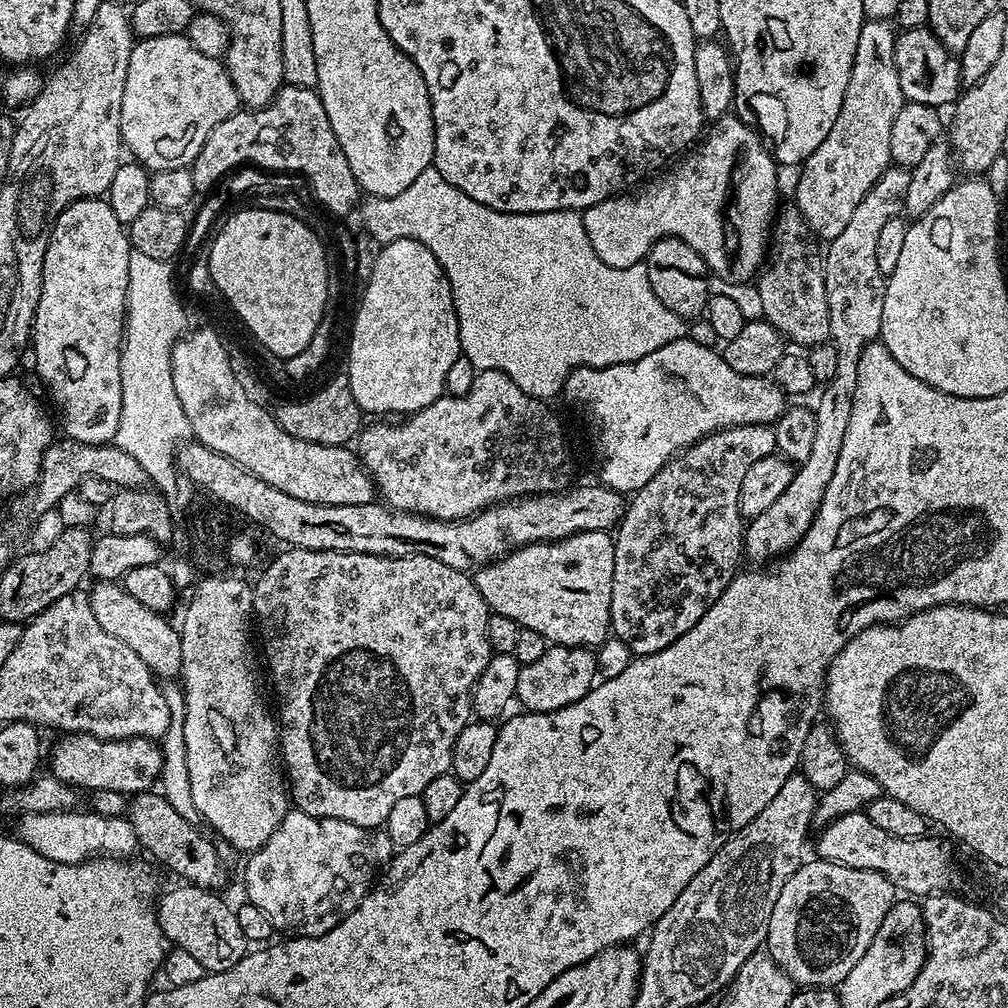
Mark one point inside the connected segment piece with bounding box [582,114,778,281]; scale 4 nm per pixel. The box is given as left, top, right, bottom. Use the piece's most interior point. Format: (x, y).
(721, 199)

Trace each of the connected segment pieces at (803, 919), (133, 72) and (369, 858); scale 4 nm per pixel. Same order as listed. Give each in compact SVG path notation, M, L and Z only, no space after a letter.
M823 858L815 859L801 863L800 869L782 886L782 894L778 894L778 902L774 902L774 914L770 914L766 951L791 978L793 985L832 988L839 986L846 974L854 970L858 958L866 954L866 946L874 942L874 934L878 934L882 918L890 914L896 903L898 890L885 876L874 870L842 866Z
M187 35L159 36L149 40L137 39L130 54L130 70L126 70L126 91L122 93L120 139L123 147L133 152L135 159L152 172L187 168L202 150L210 130L241 107L234 82L219 59L206 57L196 50Z
M290 810L282 818L282 822L278 822L278 828L274 830L274 834L270 834L270 838L266 838L266 842L257 852L251 853L247 857L248 865L244 868L244 892L248 896L245 897L247 903L258 906L258 910L263 910L269 916L272 927L277 933L288 932L284 934L292 938L298 936L321 936L330 930L334 930L334 926L341 924L359 906L362 898L368 895L370 889L373 887L378 873L391 861L393 855L394 849L392 843L390 842L388 833L383 830L363 828L362 826L354 826L345 820L322 818L321 816L311 816L299 810Z

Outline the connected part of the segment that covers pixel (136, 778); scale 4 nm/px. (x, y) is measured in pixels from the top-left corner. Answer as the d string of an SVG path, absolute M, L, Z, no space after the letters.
M70 732L59 738L61 740L52 748L52 757L49 760L47 757L47 767L48 764L52 767L49 768L51 775L77 790L118 790L125 794L147 792L164 772L164 753L154 740L141 736L129 740L103 740L85 732Z

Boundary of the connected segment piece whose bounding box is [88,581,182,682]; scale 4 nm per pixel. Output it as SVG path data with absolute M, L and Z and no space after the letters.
M95 581L93 588L89 589L89 600L94 618L99 626L118 638L120 642L125 642L126 646L133 650L142 662L146 662L155 677L161 681L172 682L180 675L182 666L182 642L179 629L172 626L161 613L150 610L142 603L135 601L130 594L124 590L123 585L115 581Z

